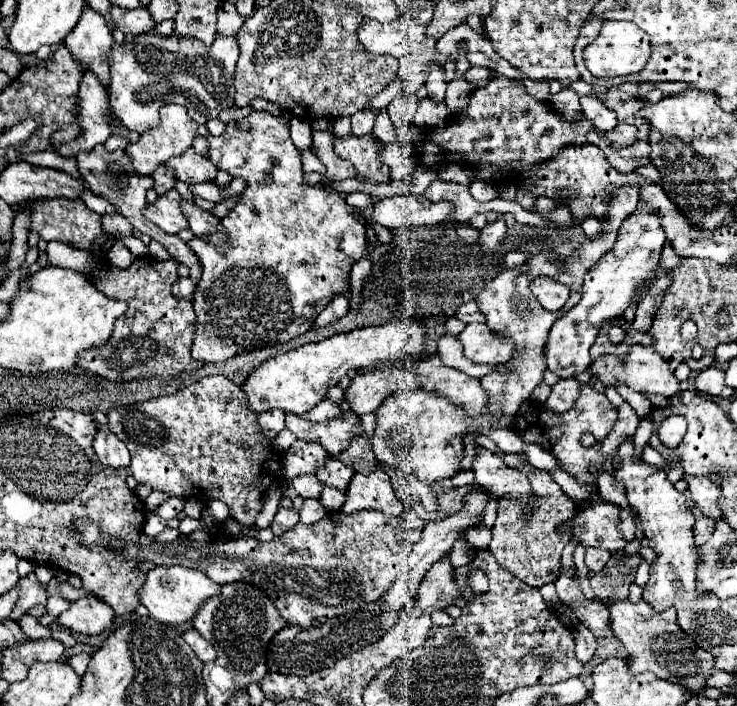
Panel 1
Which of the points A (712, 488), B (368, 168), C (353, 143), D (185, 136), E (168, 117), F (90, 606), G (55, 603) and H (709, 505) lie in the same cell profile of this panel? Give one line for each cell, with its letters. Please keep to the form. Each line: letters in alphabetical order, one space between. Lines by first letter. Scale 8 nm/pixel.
A H
B C
D E
F
G

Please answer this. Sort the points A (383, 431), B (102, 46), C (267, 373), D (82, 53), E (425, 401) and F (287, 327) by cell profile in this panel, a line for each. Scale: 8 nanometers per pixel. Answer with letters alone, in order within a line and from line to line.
A E
B D
C
F

